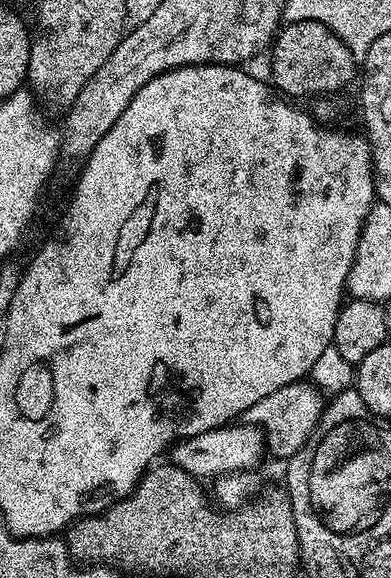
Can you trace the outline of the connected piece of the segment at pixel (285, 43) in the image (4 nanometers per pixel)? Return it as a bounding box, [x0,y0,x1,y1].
[269,21,357,97]

